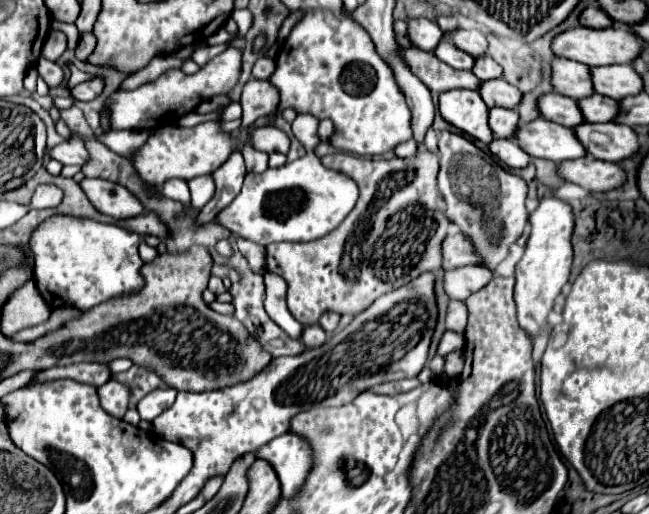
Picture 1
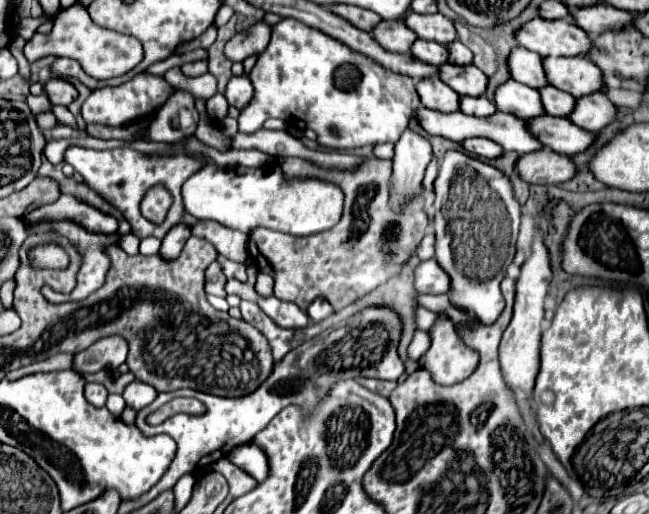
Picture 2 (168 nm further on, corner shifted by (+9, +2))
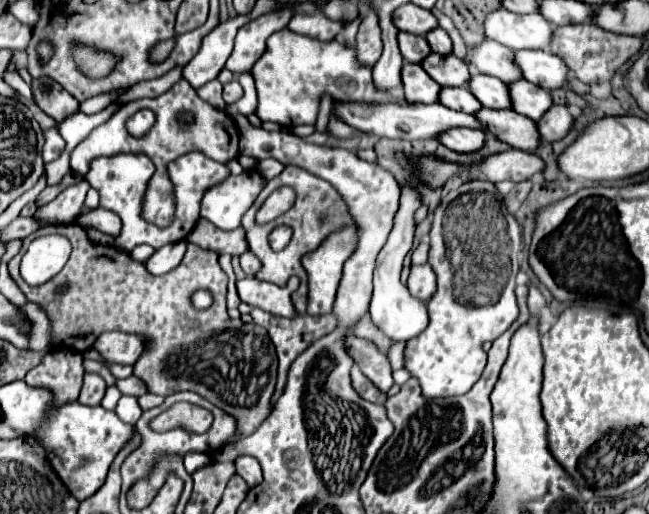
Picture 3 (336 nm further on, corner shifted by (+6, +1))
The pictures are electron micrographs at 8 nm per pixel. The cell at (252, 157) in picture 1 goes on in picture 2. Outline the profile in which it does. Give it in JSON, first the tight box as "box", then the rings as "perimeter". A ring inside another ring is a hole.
{"box":[239,19,421,149],"perimeter":[[[281,19],[271,29],[271,41],[249,73],[255,95],[239,115],[241,133],[255,133],[269,117],[279,117],[299,131],[313,129],[317,141],[329,149],[395,143],[401,137],[411,115],[421,105],[411,77],[391,73],[301,21]],[[331,127],[337,129],[337,135]]]}

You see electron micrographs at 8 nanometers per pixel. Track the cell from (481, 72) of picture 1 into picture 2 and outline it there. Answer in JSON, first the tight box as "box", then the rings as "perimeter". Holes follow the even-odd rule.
{"box":[449,41,473,65],"perimeter":[[[453,41],[449,45],[449,63],[451,65],[471,65],[471,57],[473,53],[461,41]]]}

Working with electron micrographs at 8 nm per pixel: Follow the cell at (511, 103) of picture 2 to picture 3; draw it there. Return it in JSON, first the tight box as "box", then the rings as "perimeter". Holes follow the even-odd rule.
{"box":[468,74,510,110],"perimeter":[[[472,74],[468,82],[468,90],[484,108],[496,108],[496,110],[510,108],[508,86],[498,78],[484,76],[484,74]]]}

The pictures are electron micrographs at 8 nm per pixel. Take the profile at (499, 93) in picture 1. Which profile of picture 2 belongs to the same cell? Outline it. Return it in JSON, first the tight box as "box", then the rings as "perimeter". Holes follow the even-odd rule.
{"box":[439,63,489,97],"perimeter":[[[451,63],[439,67],[439,77],[459,95],[471,97],[485,95],[489,81],[489,77],[481,73],[481,69],[477,69],[475,65],[451,65]]]}

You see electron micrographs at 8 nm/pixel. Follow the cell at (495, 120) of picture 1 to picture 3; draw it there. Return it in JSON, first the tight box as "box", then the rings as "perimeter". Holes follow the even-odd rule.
{"box":[438,86,482,114],"perimeter":[[[452,86],[440,90],[438,102],[442,102],[442,106],[446,106],[450,110],[458,110],[458,112],[466,112],[466,114],[474,114],[482,108],[466,88],[452,88]]]}

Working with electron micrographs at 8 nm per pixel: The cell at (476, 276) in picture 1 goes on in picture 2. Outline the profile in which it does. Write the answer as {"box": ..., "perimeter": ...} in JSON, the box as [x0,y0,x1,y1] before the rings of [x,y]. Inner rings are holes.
{"box":[415,259,451,295],"perimeter":[[[435,259],[423,261],[415,269],[415,289],[419,293],[429,293],[429,295],[449,295],[451,293],[451,277],[439,269],[439,263]]]}

